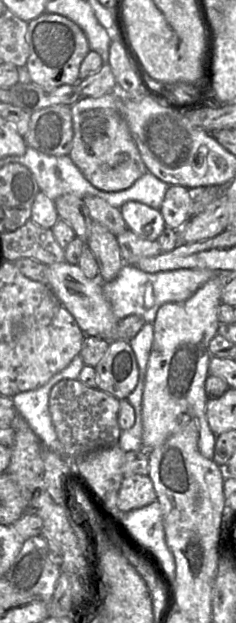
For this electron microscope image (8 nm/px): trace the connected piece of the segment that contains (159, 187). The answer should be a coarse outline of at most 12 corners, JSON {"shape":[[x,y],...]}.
{"shape":[[147,171],[118,192],[86,192],[121,208],[137,201],[159,209],[170,185]]}

